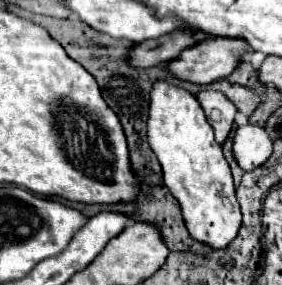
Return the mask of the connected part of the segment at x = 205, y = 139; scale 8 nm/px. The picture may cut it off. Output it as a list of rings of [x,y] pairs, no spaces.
[[[156,81],[152,85],[148,143],[162,165],[164,185],[182,207],[190,235],[214,249],[226,247],[236,237],[242,215],[234,195],[230,167],[222,155],[222,147],[216,143],[214,129],[192,93],[166,81]]]

